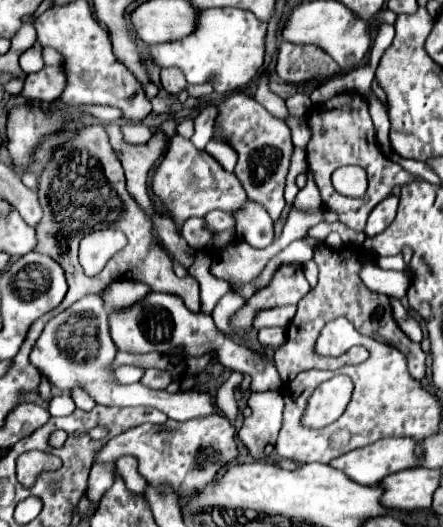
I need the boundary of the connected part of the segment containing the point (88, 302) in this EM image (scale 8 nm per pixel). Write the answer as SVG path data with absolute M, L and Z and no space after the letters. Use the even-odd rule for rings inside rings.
M84 296L74 302L64 312L56 314L44 328L42 336L36 340L30 362L56 386L58 390L70 390L74 386L86 388L90 396L102 406L150 406L162 410L168 418L184 422L192 418L206 418L214 416L220 410L216 408L214 398L208 392L176 392L168 394L164 390L150 390L142 384L120 386L114 382L112 372L106 366L112 362L116 354L116 344L110 338L110 324L108 324L108 310L100 296Z

